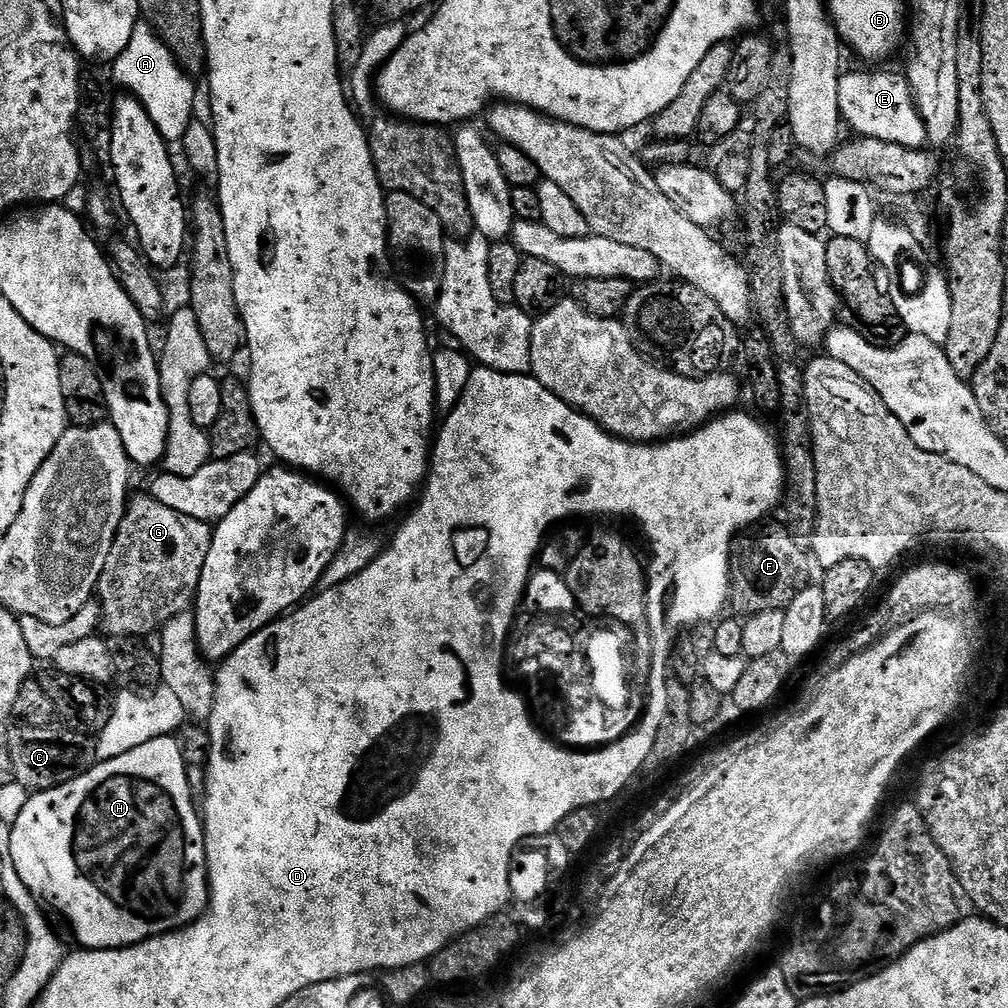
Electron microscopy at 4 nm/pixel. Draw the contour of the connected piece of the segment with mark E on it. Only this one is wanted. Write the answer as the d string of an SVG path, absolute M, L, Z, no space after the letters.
M848 72L840 77L838 86L838 106L845 125L853 128L856 136L878 138L882 142L894 142L907 148L924 148L928 135L922 122L916 101L912 99L912 88L908 85L907 75L896 72Z

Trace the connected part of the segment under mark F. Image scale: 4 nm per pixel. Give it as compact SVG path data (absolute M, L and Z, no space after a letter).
M761 523L751 530L739 533L732 542L730 604L731 607L737 608L737 610L735 609L737 613L744 612L740 614L745 617L752 616L762 610L785 609L790 602L794 602L794 598L798 598L798 594L802 594L813 583L812 568L814 569L814 560L810 555L809 549L799 539L792 536L783 523L768 523Z

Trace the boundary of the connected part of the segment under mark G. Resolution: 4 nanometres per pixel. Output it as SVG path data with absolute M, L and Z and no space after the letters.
M151 494L133 495L124 509L118 534L114 534L110 554L106 554L106 566L102 566L102 574L96 584L95 595L98 597L103 631L106 630L108 636L144 638L147 632L155 633L179 612L189 611L196 599L202 566L206 566L206 554L210 554L213 531L209 521L178 514L178 510L162 506L162 502L158 502Z

